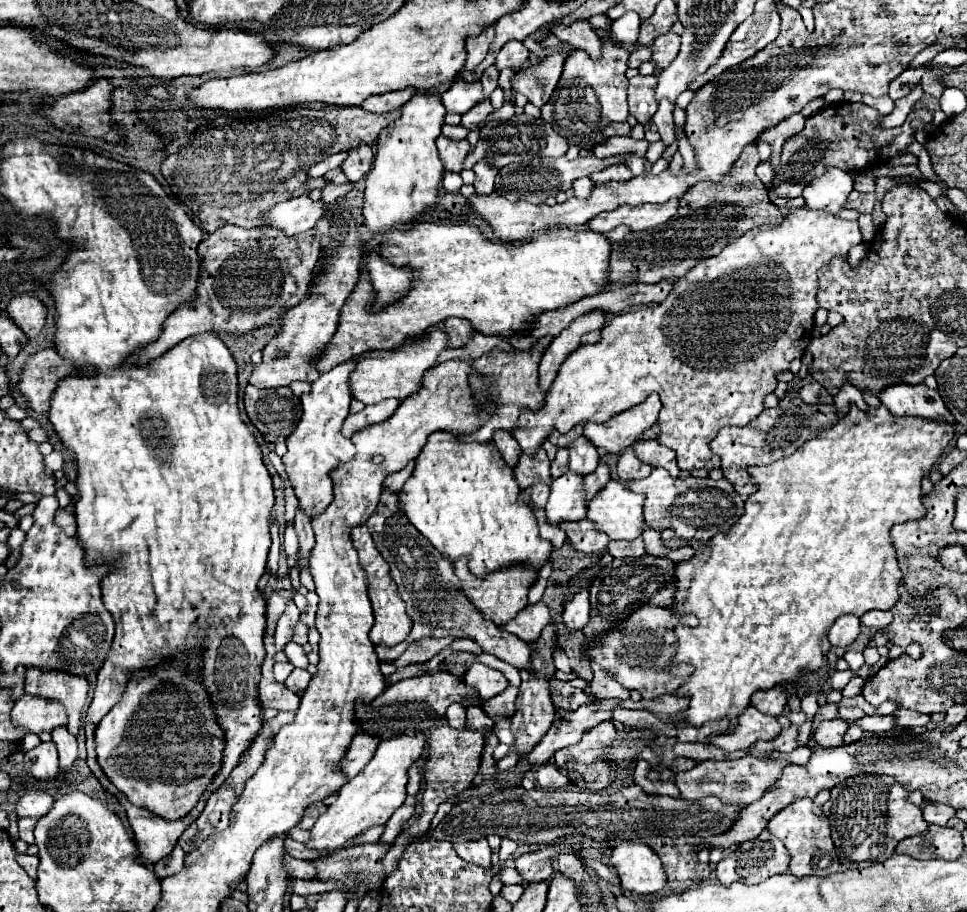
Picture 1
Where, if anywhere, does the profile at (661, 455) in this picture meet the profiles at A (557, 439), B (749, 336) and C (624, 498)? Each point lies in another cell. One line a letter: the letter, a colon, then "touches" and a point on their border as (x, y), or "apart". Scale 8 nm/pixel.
A: apart
B: touches (672, 450)
C: apart

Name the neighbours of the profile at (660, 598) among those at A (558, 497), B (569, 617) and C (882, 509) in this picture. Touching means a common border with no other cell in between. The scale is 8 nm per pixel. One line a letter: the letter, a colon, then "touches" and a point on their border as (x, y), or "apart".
A: apart
B: touches (589, 609)
C: touches (677, 586)

